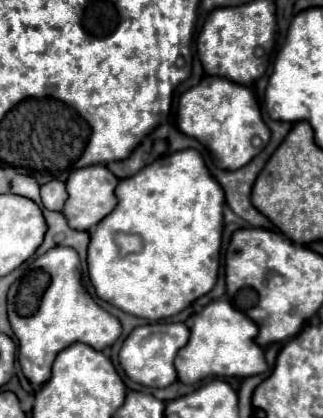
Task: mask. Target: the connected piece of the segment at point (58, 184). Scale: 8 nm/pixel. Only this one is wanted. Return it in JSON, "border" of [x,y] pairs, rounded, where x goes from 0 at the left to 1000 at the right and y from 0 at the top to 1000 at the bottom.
{"border":[[[152,433],[127,447],[127,481],[139,490],[139,500],[158,505],[189,505],[201,490],[201,438],[195,433]]]}

